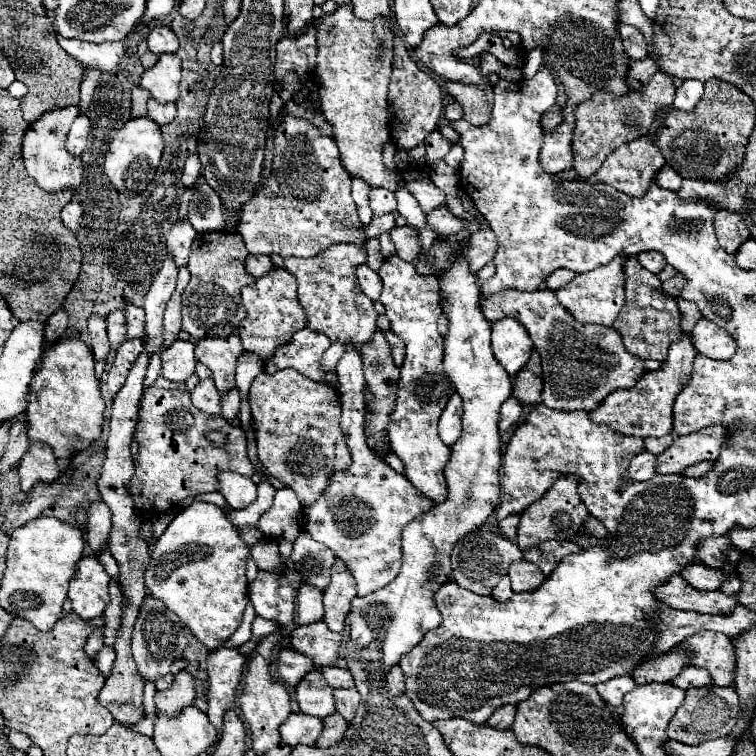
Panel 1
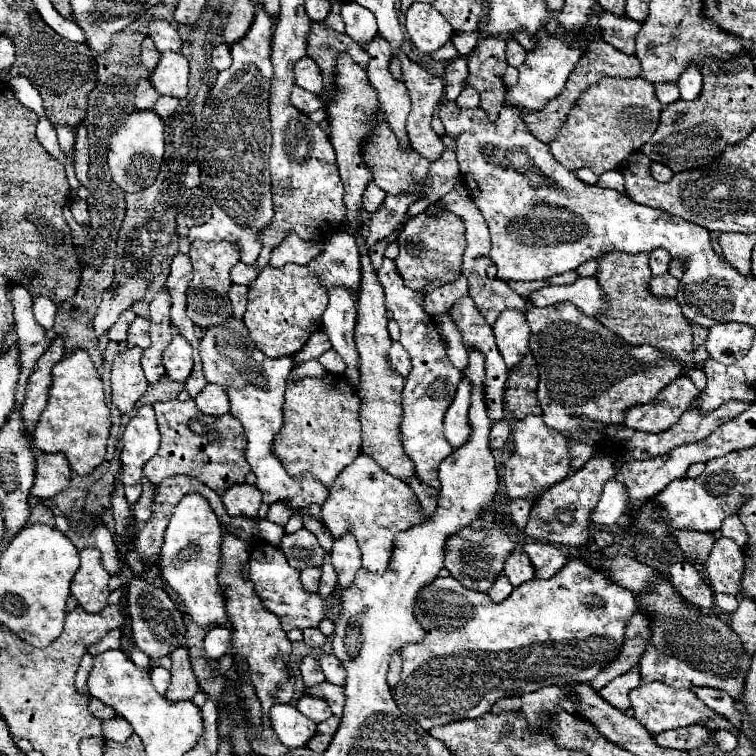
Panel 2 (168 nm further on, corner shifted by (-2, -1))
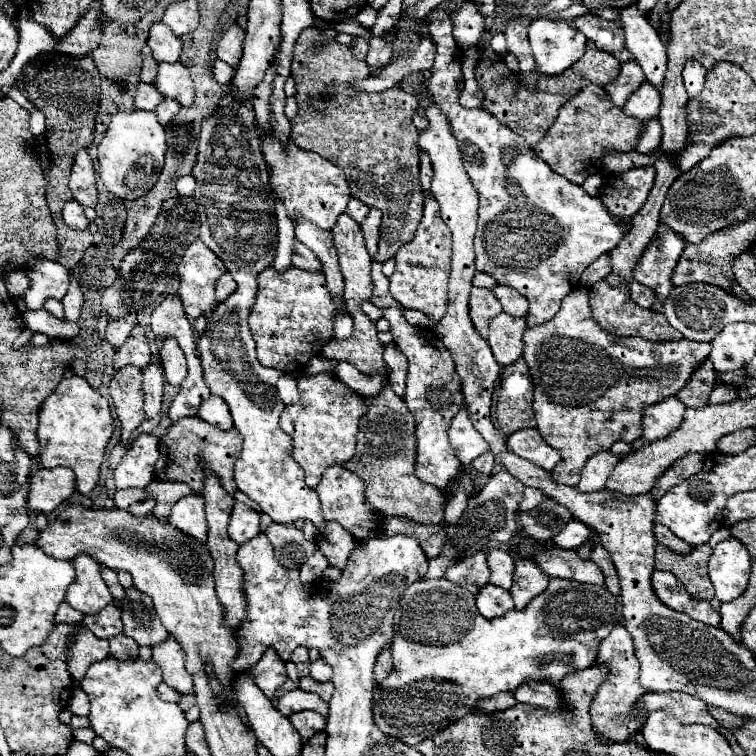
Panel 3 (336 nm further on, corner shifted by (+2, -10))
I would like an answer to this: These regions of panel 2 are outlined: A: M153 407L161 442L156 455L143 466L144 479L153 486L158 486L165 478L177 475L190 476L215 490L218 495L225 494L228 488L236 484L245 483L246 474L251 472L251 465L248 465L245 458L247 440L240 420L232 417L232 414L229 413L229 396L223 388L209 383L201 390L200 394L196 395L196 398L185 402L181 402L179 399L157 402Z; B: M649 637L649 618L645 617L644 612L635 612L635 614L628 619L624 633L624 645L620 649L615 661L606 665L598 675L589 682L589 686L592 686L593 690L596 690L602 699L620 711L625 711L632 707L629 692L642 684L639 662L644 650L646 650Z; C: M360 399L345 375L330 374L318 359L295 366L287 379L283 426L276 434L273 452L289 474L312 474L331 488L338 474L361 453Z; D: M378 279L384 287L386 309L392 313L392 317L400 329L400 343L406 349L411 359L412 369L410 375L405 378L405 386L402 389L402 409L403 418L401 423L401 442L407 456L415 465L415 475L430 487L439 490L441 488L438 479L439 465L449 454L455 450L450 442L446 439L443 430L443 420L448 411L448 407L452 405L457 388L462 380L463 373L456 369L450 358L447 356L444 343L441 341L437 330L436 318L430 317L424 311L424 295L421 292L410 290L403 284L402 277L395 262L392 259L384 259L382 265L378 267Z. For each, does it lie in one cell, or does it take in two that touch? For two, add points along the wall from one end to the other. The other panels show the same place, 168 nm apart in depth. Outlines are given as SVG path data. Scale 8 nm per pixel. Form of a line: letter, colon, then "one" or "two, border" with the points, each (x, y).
A: two, border (193, 398), (195, 405), (204, 413), (210, 415), (228, 413)
B: two, border (638, 665), (634, 665), (624, 673), (614, 677), (597, 691)
C: two, border (328, 372), (326, 375), (301, 377), (287, 383)
D: one

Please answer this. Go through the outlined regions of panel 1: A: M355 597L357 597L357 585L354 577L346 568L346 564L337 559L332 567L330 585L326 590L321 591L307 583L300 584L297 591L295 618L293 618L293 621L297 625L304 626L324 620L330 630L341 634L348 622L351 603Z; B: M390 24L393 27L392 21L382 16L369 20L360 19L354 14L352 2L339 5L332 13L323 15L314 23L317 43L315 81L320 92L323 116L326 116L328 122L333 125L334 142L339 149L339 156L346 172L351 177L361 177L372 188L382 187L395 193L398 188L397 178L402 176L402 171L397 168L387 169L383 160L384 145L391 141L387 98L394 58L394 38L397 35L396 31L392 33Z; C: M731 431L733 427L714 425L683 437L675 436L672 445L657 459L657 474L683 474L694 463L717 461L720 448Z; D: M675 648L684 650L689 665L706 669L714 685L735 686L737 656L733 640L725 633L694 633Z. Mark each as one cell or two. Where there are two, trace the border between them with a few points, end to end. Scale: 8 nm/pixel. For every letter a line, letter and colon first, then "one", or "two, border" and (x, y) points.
A: two, border (323, 591), (322, 605), (323, 619)
B: one
C: one
D: one

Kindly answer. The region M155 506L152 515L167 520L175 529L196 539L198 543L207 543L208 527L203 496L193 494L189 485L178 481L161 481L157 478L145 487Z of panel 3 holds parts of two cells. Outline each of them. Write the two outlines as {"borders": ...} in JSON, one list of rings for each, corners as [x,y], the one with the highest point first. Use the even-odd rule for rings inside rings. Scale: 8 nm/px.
{"borders":[[[[157,478],[145,487],[145,491],[152,497],[155,506],[152,515],[160,520],[167,520],[173,505],[181,497],[192,495],[193,491],[189,485],[178,481],[161,481]]],[[[192,494],[181,497],[173,505],[167,523],[188,535],[188,538],[196,539],[198,543],[207,543],[208,527],[203,496]]]]}

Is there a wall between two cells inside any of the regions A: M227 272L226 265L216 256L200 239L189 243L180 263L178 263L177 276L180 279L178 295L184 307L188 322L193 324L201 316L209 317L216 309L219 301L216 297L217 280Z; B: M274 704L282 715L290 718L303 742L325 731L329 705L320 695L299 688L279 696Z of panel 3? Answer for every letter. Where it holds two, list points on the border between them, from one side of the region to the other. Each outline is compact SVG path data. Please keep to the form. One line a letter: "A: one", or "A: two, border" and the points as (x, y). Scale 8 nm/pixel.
A: one
B: two, border (288, 717), (297, 710), (306, 709), (315, 710), (326, 717)

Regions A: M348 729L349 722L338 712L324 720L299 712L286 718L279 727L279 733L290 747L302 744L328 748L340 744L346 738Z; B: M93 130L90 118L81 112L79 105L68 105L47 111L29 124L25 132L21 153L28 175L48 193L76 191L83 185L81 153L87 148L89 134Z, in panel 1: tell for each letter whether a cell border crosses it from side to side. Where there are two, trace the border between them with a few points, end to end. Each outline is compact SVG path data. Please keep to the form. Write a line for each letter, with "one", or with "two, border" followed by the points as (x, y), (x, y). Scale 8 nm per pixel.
A: two, border (323, 720), (323, 728), (315, 741), (316, 745)
B: two, border (81, 112), (71, 123), (64, 141), (65, 148), (69, 152), (81, 157)

